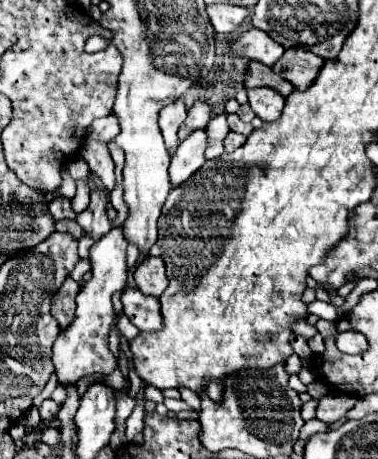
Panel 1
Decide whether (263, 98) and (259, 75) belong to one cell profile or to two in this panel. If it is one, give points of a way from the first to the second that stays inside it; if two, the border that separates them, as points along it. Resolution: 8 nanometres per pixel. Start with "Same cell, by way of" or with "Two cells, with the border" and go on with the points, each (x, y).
Two cells, with the border (248, 88), (271, 88), (274, 89), (277, 93), (280, 93), (280, 96), (283, 96), (286, 100)

